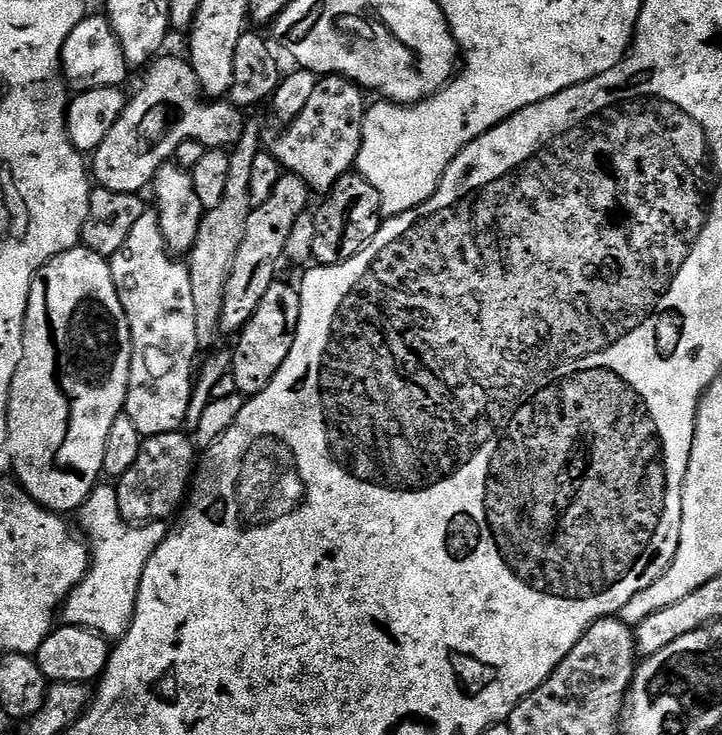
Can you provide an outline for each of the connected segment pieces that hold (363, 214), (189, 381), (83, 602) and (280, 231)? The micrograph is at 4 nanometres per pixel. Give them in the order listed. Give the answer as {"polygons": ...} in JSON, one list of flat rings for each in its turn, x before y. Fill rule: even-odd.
{"polygons":[[[359,174,338,178,338,182,320,200,320,209,314,212,314,246,312,260,317,265,341,264,358,254,378,234,382,223,378,190]],[[146,210,134,230,130,230,130,238,122,242,122,250,118,250,110,258,114,286,118,290,118,298,126,310,126,318,130,326,132,339,132,361,130,362,130,382,124,403,124,412,138,426,141,437,147,438,179,432,184,428,184,419,188,403,192,397,194,383,194,366,192,359,200,348,198,334,194,330,194,297,190,291,190,274,187,263,168,251,166,238,162,236,160,218,155,211]],[[100,508,100,516,92,516,92,532,86,537,90,549,88,572,62,605,63,623,88,628,105,638,119,638,128,633,134,618,142,570,146,570,150,554,158,550,169,531,169,525,164,522,133,524,123,520,120,524,108,524,108,508]],[[282,174,278,178,278,186,274,186,270,198,266,202,255,205,248,213,246,228,242,234,238,254,226,282,226,294,222,298,222,318,220,319,221,333,239,333,241,328,250,322,254,310,258,310,258,302,262,302,266,290,277,279,276,260,283,261,284,247,294,222,299,216,309,211,308,196,310,189,308,183,302,178,291,174]]]}

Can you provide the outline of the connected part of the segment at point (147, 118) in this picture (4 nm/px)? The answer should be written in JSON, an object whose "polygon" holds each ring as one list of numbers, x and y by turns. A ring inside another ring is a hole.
{"polygon":[[169,54,161,55,159,58,152,61,151,64,147,65,146,73,148,72,148,77,144,80,144,85,136,92,136,97,133,95,129,99,128,105,122,110,122,114,118,118,118,122,114,122,114,126,110,130,110,134,106,134,106,138,102,142,102,146,98,146,95,150,94,155,90,160,90,172,94,177,95,183,101,188,106,190,114,190,115,192,135,192,137,194,143,193,143,188,147,189,151,185,153,178,158,174,158,170,161,166,169,163,175,157,178,146,182,142,187,140,193,140,194,142,202,142,204,149,209,148,222,148,225,150,231,149,235,145,236,141,240,138,240,133,244,131,244,125,246,123,245,113,241,109,235,106,227,106,228,108,207,108,204,103,206,103,206,97,200,90,200,83,198,78,194,74,191,63,187,59,181,58,179,60,176,56,168,56]]}

